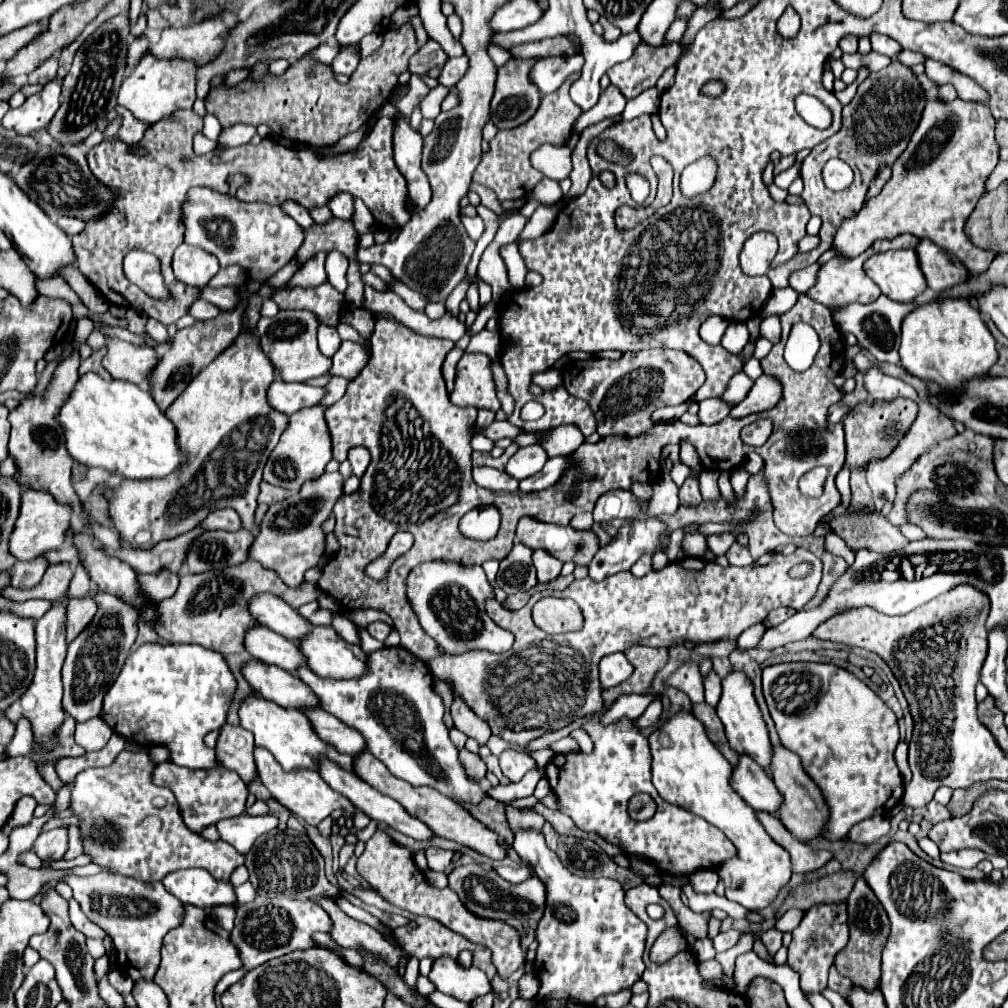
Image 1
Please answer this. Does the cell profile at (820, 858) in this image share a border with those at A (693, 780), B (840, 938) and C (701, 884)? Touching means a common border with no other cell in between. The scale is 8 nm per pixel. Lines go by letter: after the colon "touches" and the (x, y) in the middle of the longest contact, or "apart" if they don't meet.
A: touches (775, 840)
B: apart
C: apart

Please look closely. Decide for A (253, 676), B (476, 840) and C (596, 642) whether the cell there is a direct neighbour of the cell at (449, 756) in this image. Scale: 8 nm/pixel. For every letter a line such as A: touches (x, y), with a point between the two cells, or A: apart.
A: touches (308, 686)
B: touches (408, 781)
C: touches (430, 670)

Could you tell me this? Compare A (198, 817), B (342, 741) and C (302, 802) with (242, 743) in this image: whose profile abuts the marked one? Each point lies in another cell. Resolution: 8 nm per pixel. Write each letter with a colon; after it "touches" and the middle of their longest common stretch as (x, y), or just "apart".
A: touches (233, 771)
B: apart
C: touches (254, 760)

